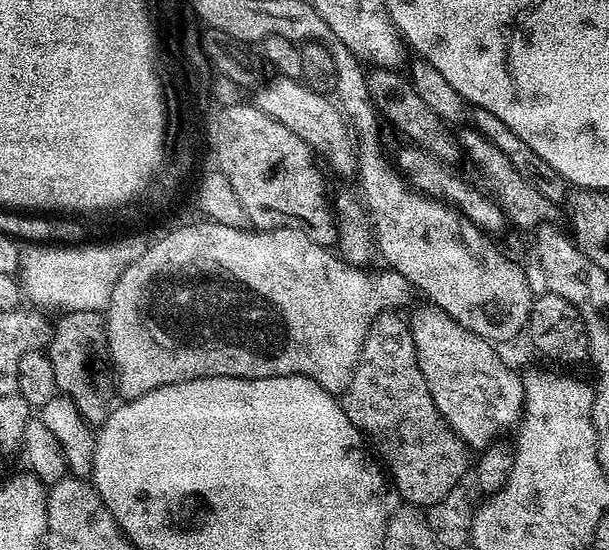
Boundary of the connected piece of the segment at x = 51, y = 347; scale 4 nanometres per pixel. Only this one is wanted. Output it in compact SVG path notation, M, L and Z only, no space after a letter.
M66 311L59 317L61 319L55 320L52 328L52 340L48 342L46 348L50 364L54 369L54 381L57 382L58 392L76 403L76 408L84 415L88 424L105 423L108 419L108 411L104 409L96 411L100 407L100 398L108 399L111 395L117 394L114 372L110 366L108 354L108 329L105 316L99 311Z

